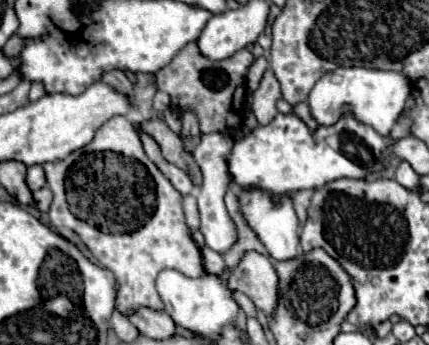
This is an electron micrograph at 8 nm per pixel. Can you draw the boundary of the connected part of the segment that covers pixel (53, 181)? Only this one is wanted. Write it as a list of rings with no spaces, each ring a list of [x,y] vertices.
[[[125,116],[109,118],[95,132],[91,144],[75,150],[65,160],[43,164],[43,170],[47,184],[55,194],[47,212],[49,222],[55,228],[73,230],[87,250],[115,274],[119,282],[117,308],[121,314],[135,312],[139,306],[149,306],[153,310],[163,308],[155,290],[155,278],[163,268],[175,268],[193,278],[207,274],[201,250],[185,224],[181,194],[147,158],[133,124]]]

